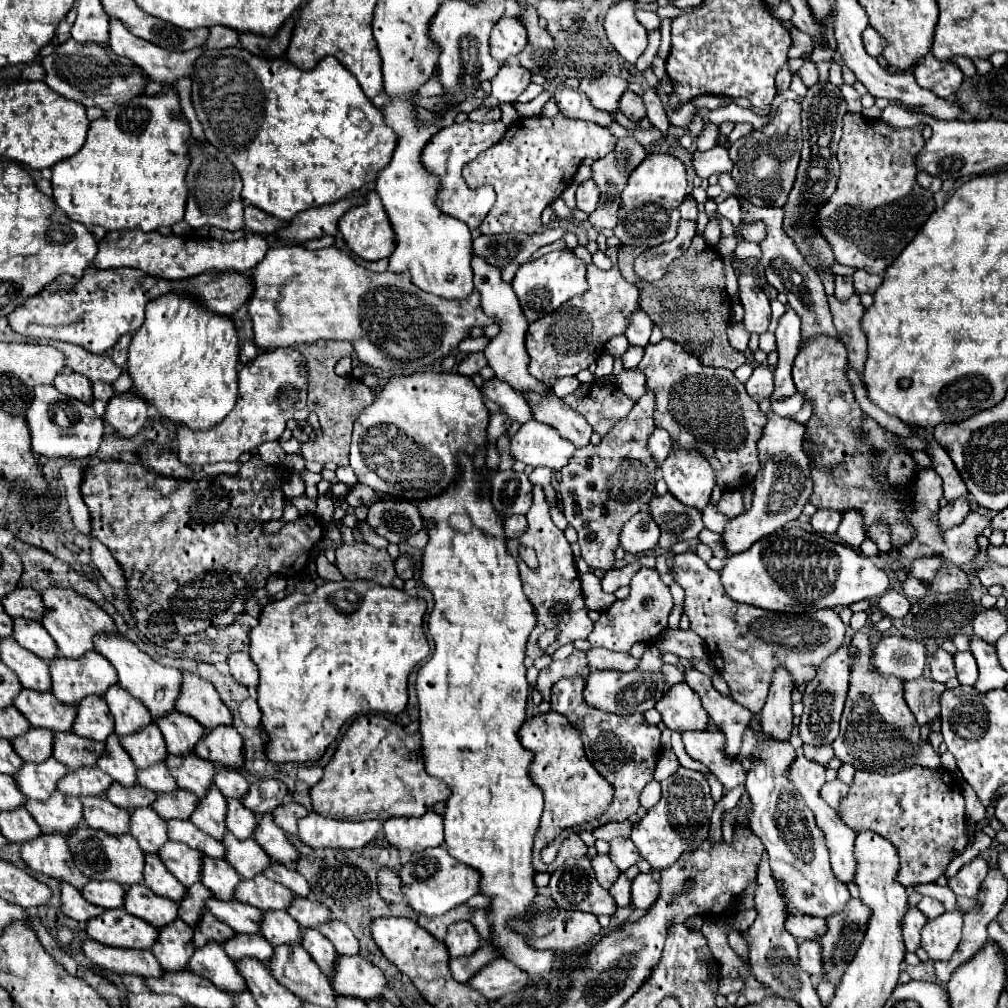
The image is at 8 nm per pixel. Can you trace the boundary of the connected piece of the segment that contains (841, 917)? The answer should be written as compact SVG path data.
M850 899L844 911L826 919L828 931L820 937L820 947L824 955L824 977L834 987L840 983L844 969L864 939L870 913L872 911L862 901Z

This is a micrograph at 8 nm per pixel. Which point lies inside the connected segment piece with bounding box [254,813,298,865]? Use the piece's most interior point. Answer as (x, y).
(271, 838)

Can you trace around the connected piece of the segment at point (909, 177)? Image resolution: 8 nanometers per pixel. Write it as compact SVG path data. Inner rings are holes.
M846 113L844 115L844 129L842 139L838 143L838 163L840 175L838 185L832 197L818 209L814 227L820 235L826 237L828 245L834 251L834 257L840 265L848 265L854 269L864 269L868 273L882 275L888 265L904 251L904 247L914 239L920 225L936 209L934 197L930 189L922 189L916 181L916 153L924 147L922 129L924 125L916 125L912 129L896 129L886 125L882 119L870 119L860 113Z

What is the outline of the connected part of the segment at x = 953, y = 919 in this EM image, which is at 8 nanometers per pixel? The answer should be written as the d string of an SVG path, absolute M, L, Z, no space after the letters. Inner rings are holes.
M958 911L942 913L930 919L922 929L922 949L932 961L946 961L956 951L962 937L962 915Z

